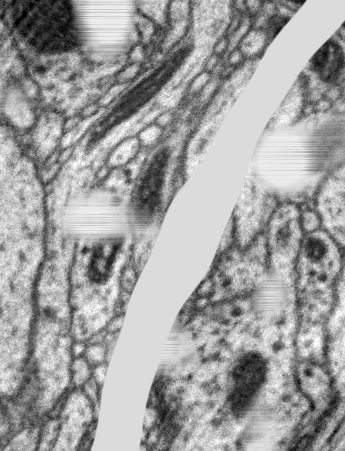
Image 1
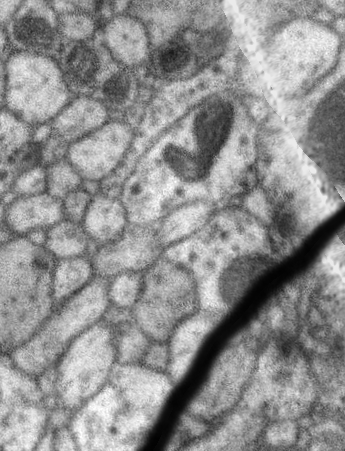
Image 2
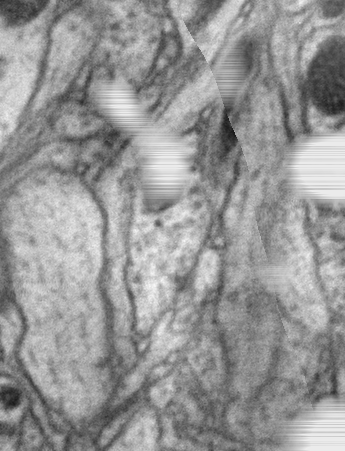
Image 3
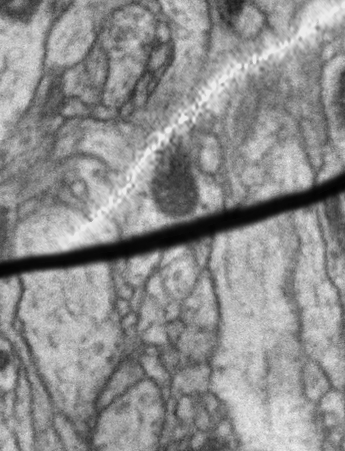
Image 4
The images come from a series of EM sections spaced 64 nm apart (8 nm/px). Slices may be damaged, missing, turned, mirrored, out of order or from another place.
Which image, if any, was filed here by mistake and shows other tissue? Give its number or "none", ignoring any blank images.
2

